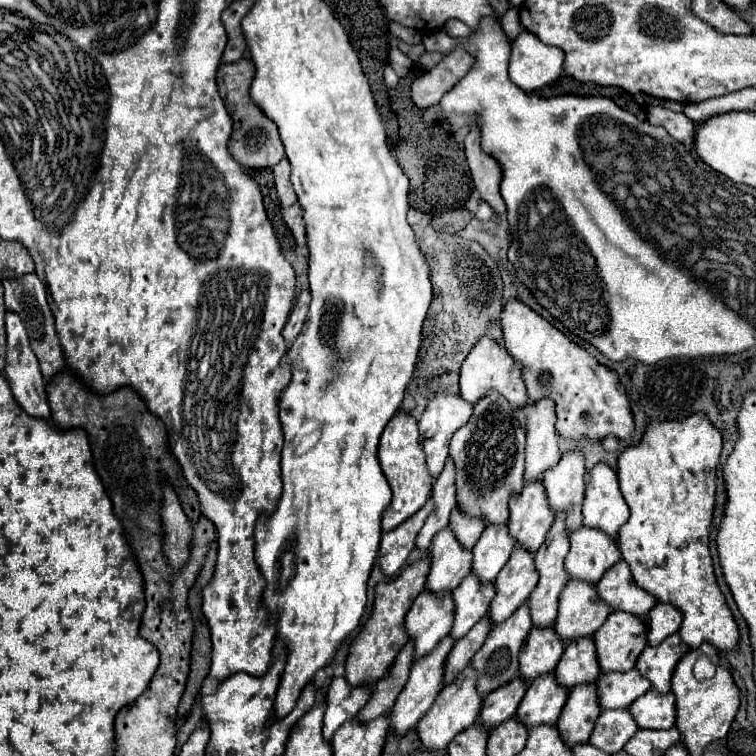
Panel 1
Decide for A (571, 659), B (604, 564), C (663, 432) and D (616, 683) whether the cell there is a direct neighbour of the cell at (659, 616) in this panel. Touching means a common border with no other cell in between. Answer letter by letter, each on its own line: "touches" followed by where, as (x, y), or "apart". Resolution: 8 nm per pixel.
A: apart
B: apart
C: touches (676, 609)
D: apart

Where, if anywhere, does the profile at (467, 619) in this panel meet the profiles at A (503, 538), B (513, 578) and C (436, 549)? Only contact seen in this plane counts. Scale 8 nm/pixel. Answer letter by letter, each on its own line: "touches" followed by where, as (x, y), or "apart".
A: touches (480, 582)
B: touches (492, 599)
C: touches (460, 583)

